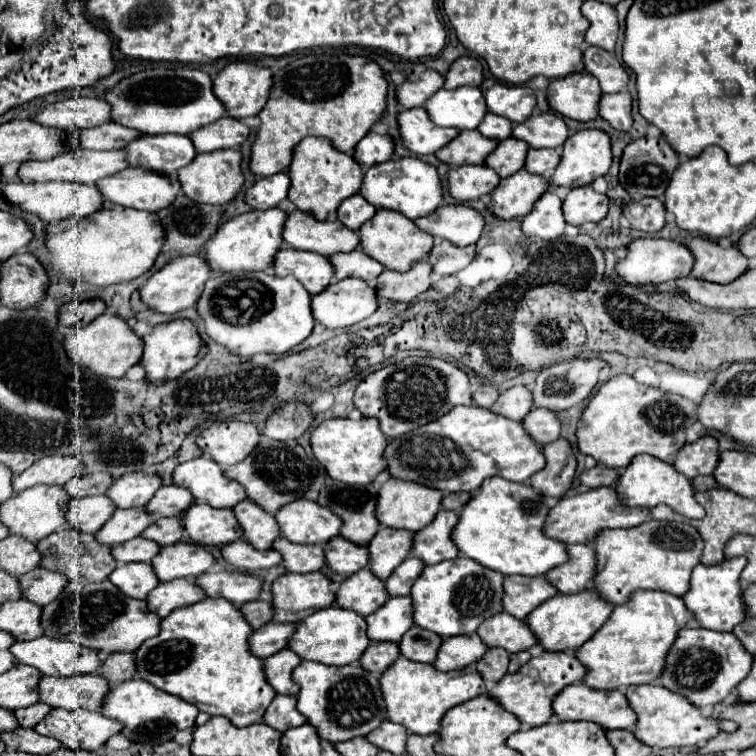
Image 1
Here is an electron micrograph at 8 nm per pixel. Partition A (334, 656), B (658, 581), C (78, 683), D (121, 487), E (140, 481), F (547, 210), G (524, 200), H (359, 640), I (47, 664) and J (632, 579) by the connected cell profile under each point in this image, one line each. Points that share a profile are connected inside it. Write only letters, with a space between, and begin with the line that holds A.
A H
B J
C
D E
F
G
I

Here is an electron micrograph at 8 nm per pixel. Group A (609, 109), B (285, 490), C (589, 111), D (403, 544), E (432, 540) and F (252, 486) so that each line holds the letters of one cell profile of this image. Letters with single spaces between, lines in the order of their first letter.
A
B F
C
D
E

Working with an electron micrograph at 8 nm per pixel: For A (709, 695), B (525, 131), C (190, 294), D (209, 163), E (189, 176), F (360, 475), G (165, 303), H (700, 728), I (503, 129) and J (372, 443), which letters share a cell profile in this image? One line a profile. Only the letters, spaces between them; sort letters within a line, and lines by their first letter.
A
B
C G
D E
F J
H
I

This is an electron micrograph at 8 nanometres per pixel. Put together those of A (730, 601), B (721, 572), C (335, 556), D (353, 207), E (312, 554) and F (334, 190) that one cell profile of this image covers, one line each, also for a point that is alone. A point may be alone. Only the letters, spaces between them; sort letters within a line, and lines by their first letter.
A B
C
D
E
F

